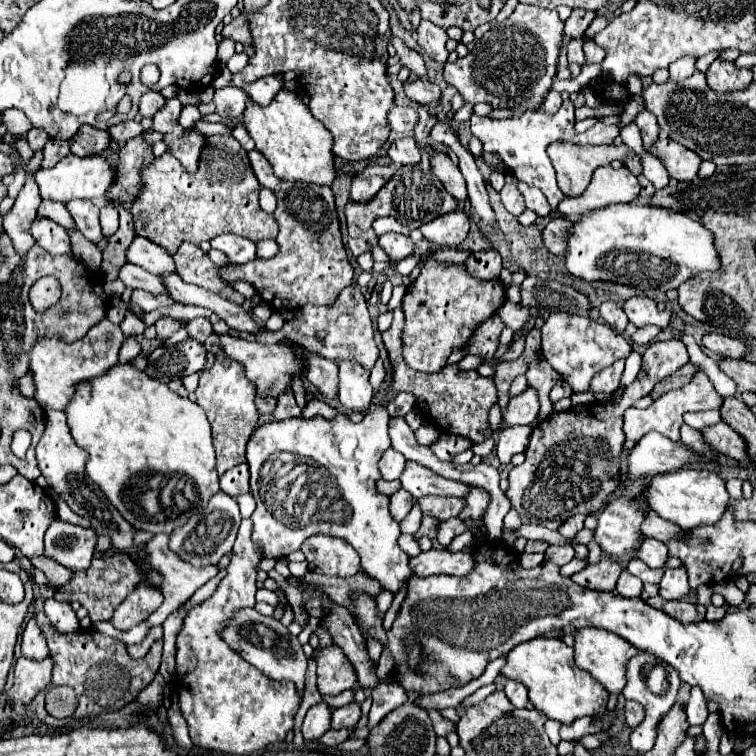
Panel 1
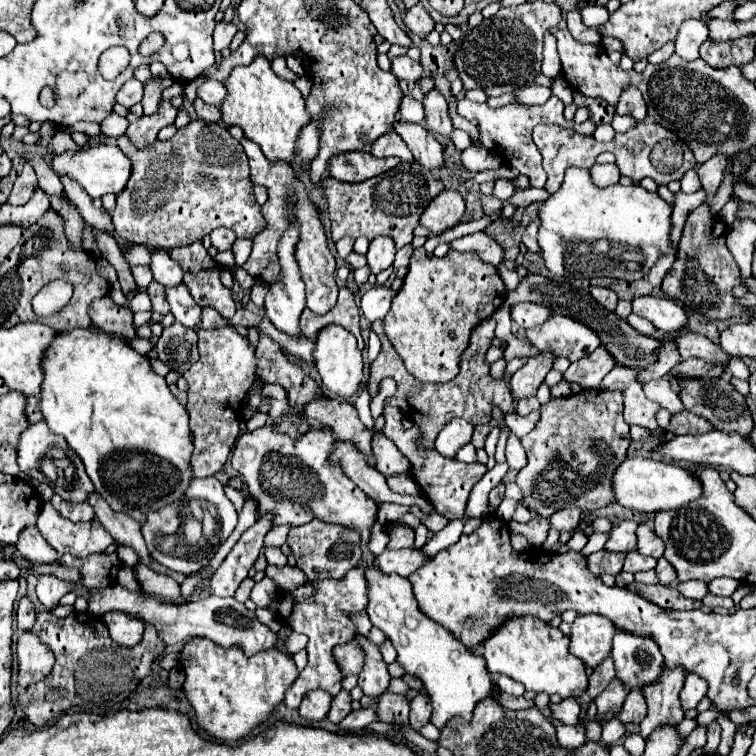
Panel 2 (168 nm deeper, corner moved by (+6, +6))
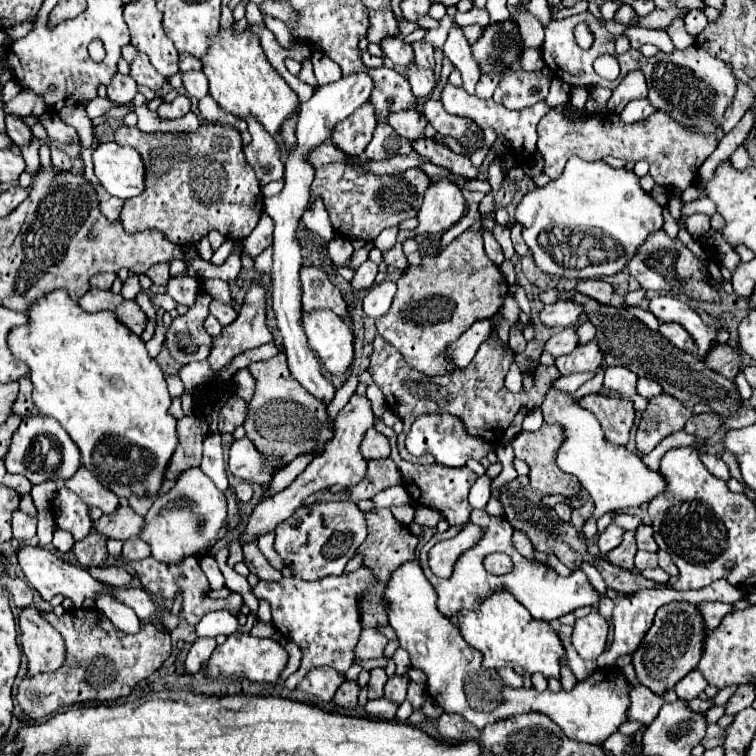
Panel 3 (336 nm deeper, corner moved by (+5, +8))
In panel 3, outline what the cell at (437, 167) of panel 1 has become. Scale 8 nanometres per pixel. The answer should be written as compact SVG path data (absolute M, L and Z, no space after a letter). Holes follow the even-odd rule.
M403 110L403 112L393 112L389 114L387 122L395 128L395 132L411 142L415 142L415 138L425 138L425 126L427 126L427 118L423 118L423 114L419 114L417 110Z

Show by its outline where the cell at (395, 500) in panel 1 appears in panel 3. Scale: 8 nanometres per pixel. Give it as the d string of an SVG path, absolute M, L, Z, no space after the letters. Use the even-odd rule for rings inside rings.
M409 504L393 506L393 508L391 508L391 512L393 512L393 516L395 516L399 522L403 522L403 524L411 524L411 522L413 522L413 518L415 518L415 510L413 510Z

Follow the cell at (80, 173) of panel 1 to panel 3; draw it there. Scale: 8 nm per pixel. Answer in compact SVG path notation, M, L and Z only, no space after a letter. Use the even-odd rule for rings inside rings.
M115 142L99 144L93 150L93 170L101 186L117 198L133 198L145 188L145 166L137 150Z

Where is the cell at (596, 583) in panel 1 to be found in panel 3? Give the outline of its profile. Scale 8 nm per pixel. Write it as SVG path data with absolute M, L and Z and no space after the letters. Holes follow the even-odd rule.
M625 532L625 540L621 546L617 546L615 550L607 552L607 562L619 566L619 568L625 568L625 570L631 570L633 568L633 556L637 552L637 544L635 544L635 534L633 532Z

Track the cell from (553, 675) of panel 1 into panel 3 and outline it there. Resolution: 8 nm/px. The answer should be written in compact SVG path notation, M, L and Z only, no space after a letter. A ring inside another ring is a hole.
M495 592L487 596L477 610L463 610L457 614L457 626L473 648L483 654L487 670L513 668L521 678L525 674L541 672L547 680L561 680L561 662L567 660L565 646L549 622L535 620L525 606L521 606L509 592Z

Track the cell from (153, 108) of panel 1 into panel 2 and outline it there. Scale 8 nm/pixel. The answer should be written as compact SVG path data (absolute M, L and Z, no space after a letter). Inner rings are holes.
M128 80L120 90L118 90L118 94L116 94L116 102L118 104L122 104L122 106L126 106L126 108L130 108L130 106L134 106L136 102L140 102L142 100L142 82L138 82L138 80Z

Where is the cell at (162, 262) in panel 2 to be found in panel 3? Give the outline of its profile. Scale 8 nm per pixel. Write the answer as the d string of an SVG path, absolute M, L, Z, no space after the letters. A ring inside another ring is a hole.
M173 276L167 284L167 294L177 302L185 306L193 306L197 294L199 294L199 284L195 278L189 276Z

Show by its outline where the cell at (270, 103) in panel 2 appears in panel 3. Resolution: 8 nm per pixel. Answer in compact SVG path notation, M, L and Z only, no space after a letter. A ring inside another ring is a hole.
M219 30L211 40L209 54L201 58L201 62L203 72L209 78L209 94L215 98L215 102L237 118L257 118L271 136L279 136L283 122L299 108L297 94L269 64L259 38L251 32L233 36L233 30Z

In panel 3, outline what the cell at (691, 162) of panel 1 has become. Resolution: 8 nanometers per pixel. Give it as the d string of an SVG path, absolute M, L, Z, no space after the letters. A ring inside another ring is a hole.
M551 110L545 114L537 126L537 148L545 160L543 172L553 180L559 178L563 172L563 166L571 154L577 154L579 158L587 162L601 160L603 156L623 158L627 162L649 162L649 174L657 184L669 184L677 190L685 190L687 186L693 186L697 182L695 166L701 166L707 156L717 148L715 134L699 134L693 130L683 128L679 122L675 122L669 114L655 112L649 118L635 122L635 124L623 124L617 114L609 114L605 118L589 116L585 122L569 122L565 116L561 116L557 110Z

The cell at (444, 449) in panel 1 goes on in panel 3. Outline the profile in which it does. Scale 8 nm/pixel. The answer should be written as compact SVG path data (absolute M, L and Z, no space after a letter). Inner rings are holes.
M427 414L427 416L419 416L413 426L411 432L407 434L407 450L415 456L423 456L423 454L433 454L437 458L439 464L445 466L465 466L465 462L469 458L475 460L483 460L487 456L487 452L493 450L491 444L487 444L487 440L483 438L473 438L471 434L467 434L463 420L455 418L453 414Z

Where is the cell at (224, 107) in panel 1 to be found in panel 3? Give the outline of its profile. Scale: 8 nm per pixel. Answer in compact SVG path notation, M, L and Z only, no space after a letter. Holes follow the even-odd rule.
M187 72L183 74L183 86L187 90L187 96L191 98L203 98L207 96L207 76L203 72Z

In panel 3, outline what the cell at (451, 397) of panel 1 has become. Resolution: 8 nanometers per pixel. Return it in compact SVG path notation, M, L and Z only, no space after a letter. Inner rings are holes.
M493 330L493 336L479 346L479 352L475 354L473 362L467 368L457 368L449 376L423 376L421 372L415 372L403 360L403 356L389 342L385 342L385 338L381 338L377 334L375 340L373 340L373 354L371 354L369 368L373 372L375 384L385 394L387 408L391 412L395 412L399 418L403 418L403 422L405 422L405 428L403 428L403 432L399 434L399 440L397 440L401 458L421 465L436 462L431 454L413 456L413 454L407 452L405 438L413 422L415 422L415 418L419 418L419 414L443 414L443 412L455 414L467 424L469 434L479 436L479 438L495 444L495 446L505 438L505 434L507 434L507 442L511 438L515 438L521 432L523 418L535 406L541 406L547 390L551 388L551 380L559 376L559 370L555 366L539 366L543 370L535 370L535 374L533 374L535 386L531 388L531 392L521 390L521 392L513 394L503 384L505 374L507 374L509 366L513 364L513 360L515 360L513 352L499 342L497 332ZM539 378L543 380L543 384L537 384Z

